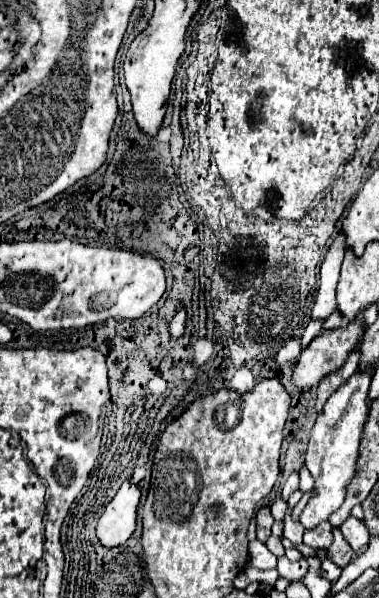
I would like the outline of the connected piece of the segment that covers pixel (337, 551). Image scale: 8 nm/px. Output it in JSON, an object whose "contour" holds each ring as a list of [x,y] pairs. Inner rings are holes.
{"contour":[[[334,531],[334,543],[326,549],[326,559],[330,559],[332,563],[336,563],[338,567],[346,567],[352,561],[352,547],[346,543],[346,539],[342,537],[340,531]]]}

